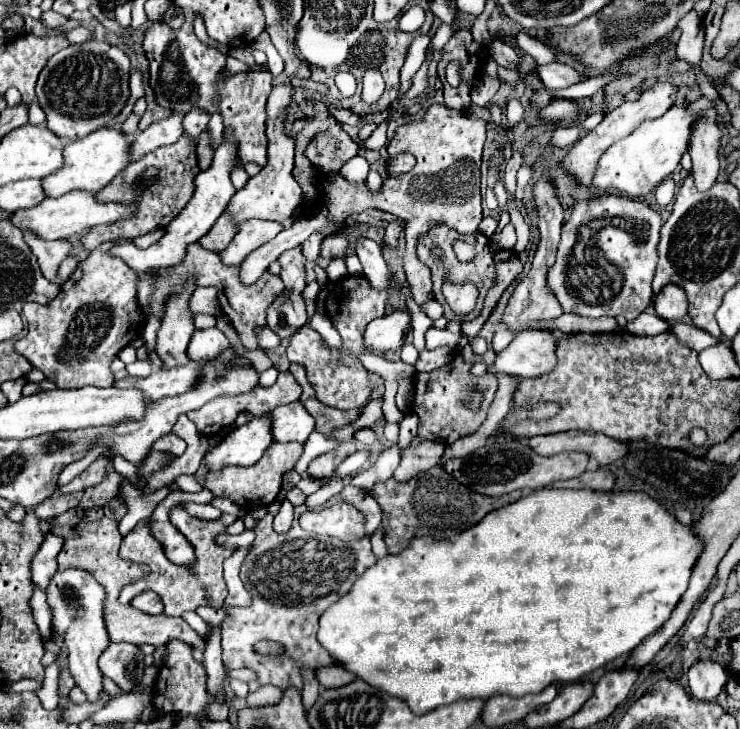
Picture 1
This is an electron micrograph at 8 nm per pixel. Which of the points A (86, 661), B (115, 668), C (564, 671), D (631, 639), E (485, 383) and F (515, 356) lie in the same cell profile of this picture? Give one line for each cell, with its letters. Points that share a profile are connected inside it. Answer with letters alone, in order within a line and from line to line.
A
B
C D
E
F

